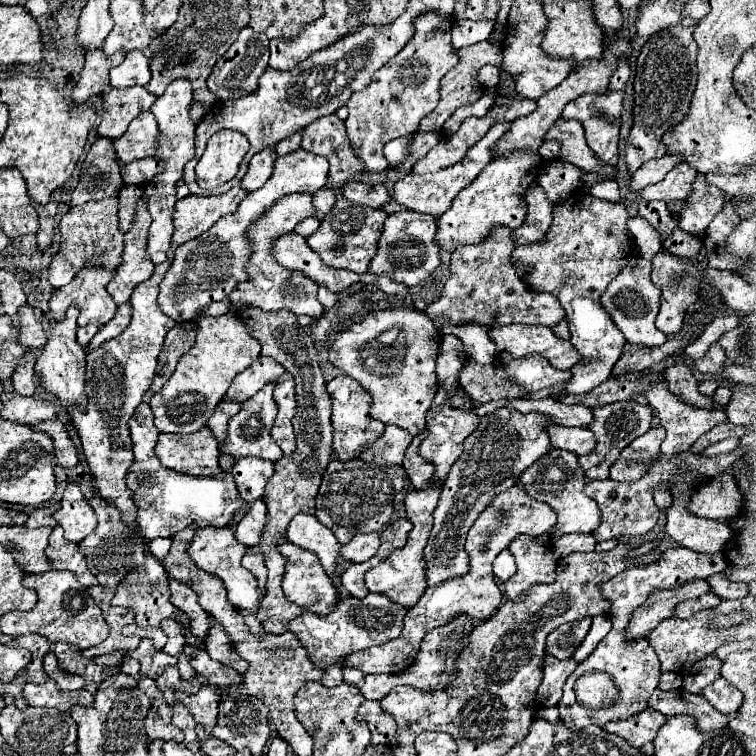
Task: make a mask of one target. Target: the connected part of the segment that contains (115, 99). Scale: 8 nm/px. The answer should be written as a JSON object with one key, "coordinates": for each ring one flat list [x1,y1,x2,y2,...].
{"coordinates":[[141,86,123,88,123,90,113,88,111,92,105,92,103,94,103,118,97,128,99,136,111,138,111,140,123,136,131,120,137,118,137,114,149,110,153,102,155,102,155,96,149,94]]}

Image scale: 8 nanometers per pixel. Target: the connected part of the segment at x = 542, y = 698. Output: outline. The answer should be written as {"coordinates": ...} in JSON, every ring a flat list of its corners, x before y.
{"coordinates":[[549,654,543,658,543,680,535,694,537,706,557,706,563,696,563,684,569,678,569,674,577,668,577,662,573,658,569,660,557,660]]}

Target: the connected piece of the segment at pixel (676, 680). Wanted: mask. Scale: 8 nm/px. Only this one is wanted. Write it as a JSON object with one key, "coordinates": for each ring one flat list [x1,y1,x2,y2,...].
{"coordinates":[[663,672,661,680,659,680,659,688,667,690,667,692,681,688,681,676,675,672]]}

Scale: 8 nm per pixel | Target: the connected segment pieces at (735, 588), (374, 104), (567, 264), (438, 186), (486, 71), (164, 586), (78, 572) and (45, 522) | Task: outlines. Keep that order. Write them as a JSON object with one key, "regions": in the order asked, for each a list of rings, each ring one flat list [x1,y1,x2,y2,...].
{"regions":[[[715,574,713,578,709,578,709,586,711,586,711,590,719,596,719,598,723,598,723,600,727,600,727,598,745,598,747,594,749,594,749,584,743,582,731,582,729,578,725,578,727,574]],[[425,12,415,18,413,26,415,34,407,46,383,68,379,68,371,84,365,90,355,92,347,104,347,134,355,146,355,154,367,166,369,174,383,172,389,166,383,156,383,146,387,140,411,136,419,130,421,118,435,110,439,102,439,80,457,64,457,56,451,44,451,18]],[[569,196,561,206,555,206,553,224,541,244,517,246,513,250,513,268,525,286,537,292,551,292,561,302,571,330,571,344,583,354,583,362,573,366,573,378,567,382,565,394,587,394,611,378,611,370,623,352,625,338,599,298,609,282,629,264,629,258,637,256,627,220,629,212,625,202]],[[503,122,503,124,495,124,467,154,461,162,457,162,455,166,449,166,445,170,439,170,439,172,429,172,425,174,407,174,403,176,395,188,393,188,393,198,409,208,409,210,417,210,417,212,425,212,425,214,431,214,433,218,439,218,445,210,449,210,453,198,459,194,459,190,463,190,465,186,469,186,473,182,473,178,491,162,491,148,497,144,497,140,509,130,509,122]],[[483,66,477,74,477,80,481,82,481,86,497,86,499,82,499,68,495,66]],[[151,554,147,556,147,560,145,560,143,566,135,568,133,572,129,572,129,574,125,576,125,580,119,584,119,588,117,588,117,592,115,592,113,600,111,600,111,604,113,604,113,606,125,606,125,608,133,610,133,614,135,614,135,624,137,624,137,626,143,626,143,628,145,628,145,626,159,626,161,620,171,618,171,620,179,622,181,626,185,626,187,644,197,646,197,648,203,648,203,642,201,642,197,636,193,636,191,630,187,628,187,626,189,626,189,618,169,602,169,582,167,582,165,568,163,568,163,564,161,564,157,558,153,558]],[[59,526,49,536,49,546,45,548,45,556,55,570,73,572,83,586,97,584,97,578,87,568,85,556,77,550,75,542,69,542,63,538,63,530,59,530]],[[55,507,41,508,34,510,25,523,29,528,39,528,44,526,56,527,58,524,53,518,53,513,56,511]]]}

